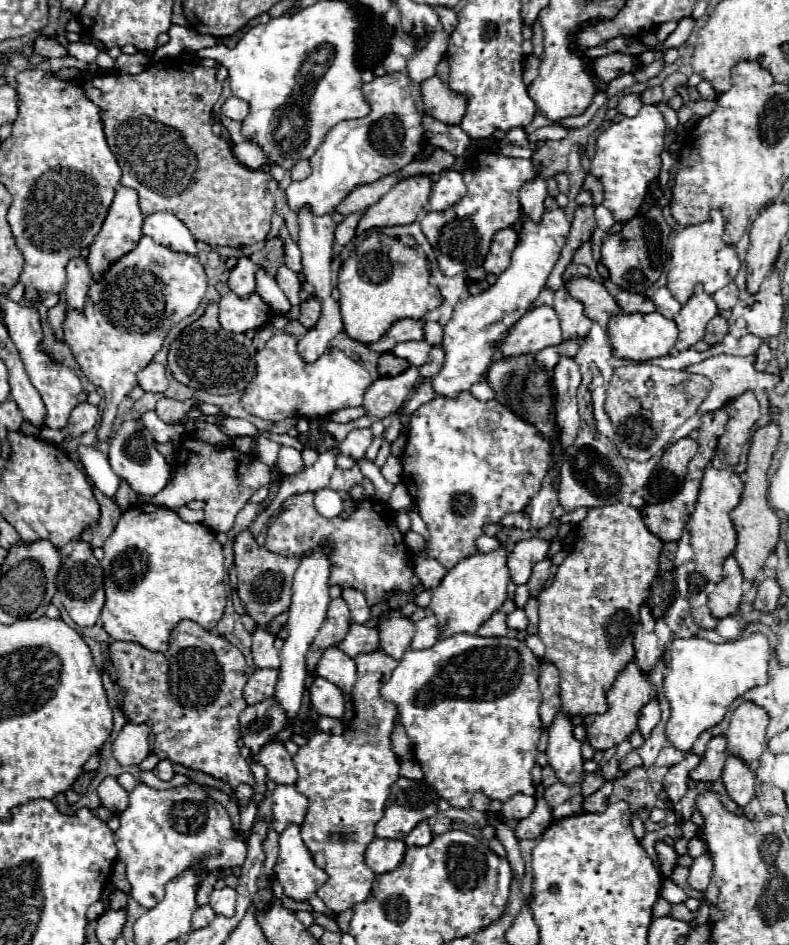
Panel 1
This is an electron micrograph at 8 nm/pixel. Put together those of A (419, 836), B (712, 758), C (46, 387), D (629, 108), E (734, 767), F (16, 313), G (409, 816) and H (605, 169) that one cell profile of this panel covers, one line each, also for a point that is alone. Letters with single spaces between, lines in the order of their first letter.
A
B
C F
D
E
G
H

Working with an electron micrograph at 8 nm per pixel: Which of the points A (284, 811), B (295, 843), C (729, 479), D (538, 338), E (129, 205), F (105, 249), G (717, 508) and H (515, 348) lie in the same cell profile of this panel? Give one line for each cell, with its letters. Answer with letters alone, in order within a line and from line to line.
A
B
C G
D H
E F

